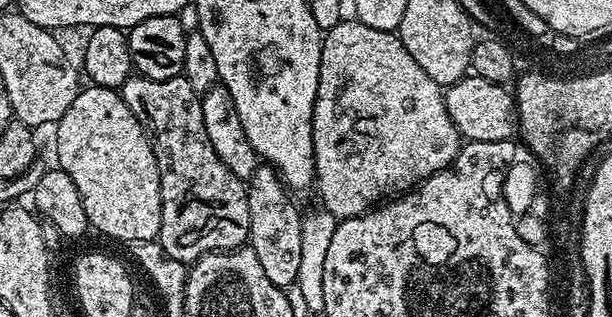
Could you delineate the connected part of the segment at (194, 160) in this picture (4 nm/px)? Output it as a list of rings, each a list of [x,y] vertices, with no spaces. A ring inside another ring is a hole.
[[[131,76],[119,87],[119,93],[153,145],[161,181],[159,241],[167,256],[175,256],[175,260],[192,264],[205,254],[242,249],[249,241],[249,192],[242,178],[235,176],[235,172],[223,164],[223,160],[215,154],[215,148],[211,148],[211,140],[207,140],[207,128],[203,128],[201,95],[191,88],[191,84],[187,84],[184,76],[171,80]]]

